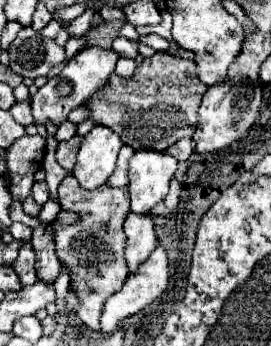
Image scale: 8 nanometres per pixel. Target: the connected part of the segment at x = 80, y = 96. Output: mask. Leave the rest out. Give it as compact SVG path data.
M86 47L80 53L76 53L66 65L64 69L48 79L48 83L44 87L40 87L36 91L36 95L32 97L32 115L34 115L34 123L36 125L46 125L48 121L60 125L64 121L68 121L68 113L80 105L84 105L94 93L98 93L100 89L104 89L110 81L110 75L114 73L118 61L118 53L114 53L112 49L102 49L102 47Z

